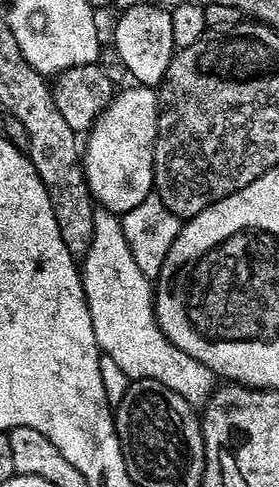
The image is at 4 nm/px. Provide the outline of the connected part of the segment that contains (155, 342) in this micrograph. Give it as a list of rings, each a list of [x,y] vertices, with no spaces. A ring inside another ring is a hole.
[[[95,208],[92,243],[81,258],[80,272],[99,350],[131,379],[164,383],[164,387],[176,391],[195,410],[205,409],[216,388],[214,372],[204,367],[200,359],[192,359],[188,351],[180,351],[180,347],[160,331],[160,323],[154,314],[155,286],[151,278],[140,271],[140,263],[136,263],[128,239],[124,239],[119,214]]]

